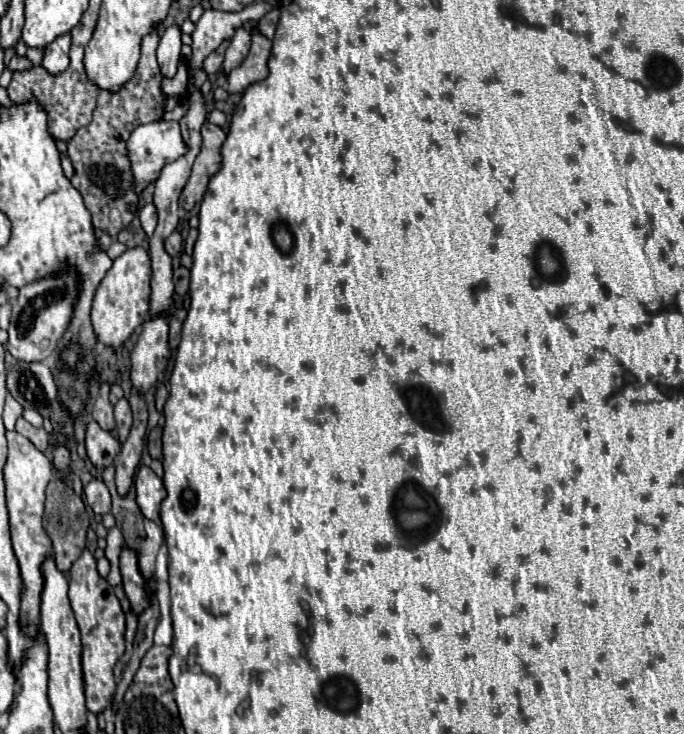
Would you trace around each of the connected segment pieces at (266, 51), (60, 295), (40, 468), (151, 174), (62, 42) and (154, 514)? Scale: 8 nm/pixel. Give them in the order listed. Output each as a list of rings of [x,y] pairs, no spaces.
[[[256,34],[252,38],[250,54],[228,76],[228,92],[230,94],[244,92],[250,84],[260,82],[268,76],[268,66],[266,64],[268,64],[268,58],[270,58],[270,50],[272,50],[272,40],[268,40],[262,34]]]
[[[64,272],[54,278],[44,278],[40,282],[32,282],[20,288],[16,306],[12,308],[12,318],[8,326],[8,342],[6,342],[6,350],[14,358],[24,362],[42,362],[54,352],[58,340],[64,336],[68,328],[72,308],[78,298],[76,282],[78,278],[74,274]]]
[[[6,432],[8,438],[8,462],[4,466],[4,480],[6,480],[6,502],[10,512],[10,532],[12,532],[12,546],[20,566],[22,578],[22,596],[20,596],[20,628],[28,638],[36,638],[40,634],[40,594],[44,588],[42,564],[50,558],[52,540],[44,532],[42,516],[44,516],[44,492],[52,478],[52,462],[36,450],[36,446],[18,432]]]
[[[154,122],[138,126],[128,140],[128,156],[136,174],[136,190],[144,190],[160,176],[164,164],[184,154],[178,122]]]
[[[70,34],[58,36],[52,44],[44,48],[44,62],[42,66],[50,74],[60,74],[68,68],[68,52],[70,52]]]
[[[140,466],[134,486],[136,486],[136,496],[138,496],[136,502],[142,510],[142,514],[148,520],[158,520],[160,502],[166,496],[166,488],[162,484],[162,478],[158,478],[148,466]]]

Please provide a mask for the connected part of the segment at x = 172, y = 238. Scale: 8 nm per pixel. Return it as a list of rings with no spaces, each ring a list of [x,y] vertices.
[[[172,232],[168,238],[166,238],[166,250],[170,256],[176,256],[180,250],[182,250],[182,236],[180,232]]]

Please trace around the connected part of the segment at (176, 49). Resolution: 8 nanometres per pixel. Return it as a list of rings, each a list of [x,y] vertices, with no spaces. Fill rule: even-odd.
[[[170,26],[164,30],[160,44],[158,44],[158,64],[160,64],[160,72],[164,78],[174,78],[178,64],[180,64],[180,48],[182,48],[182,40],[180,40],[180,28],[178,26]]]

